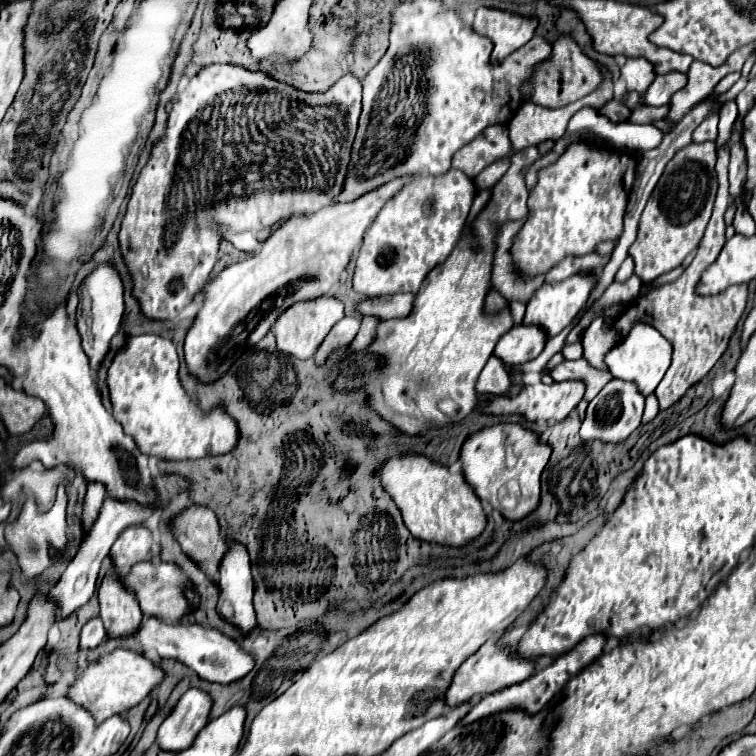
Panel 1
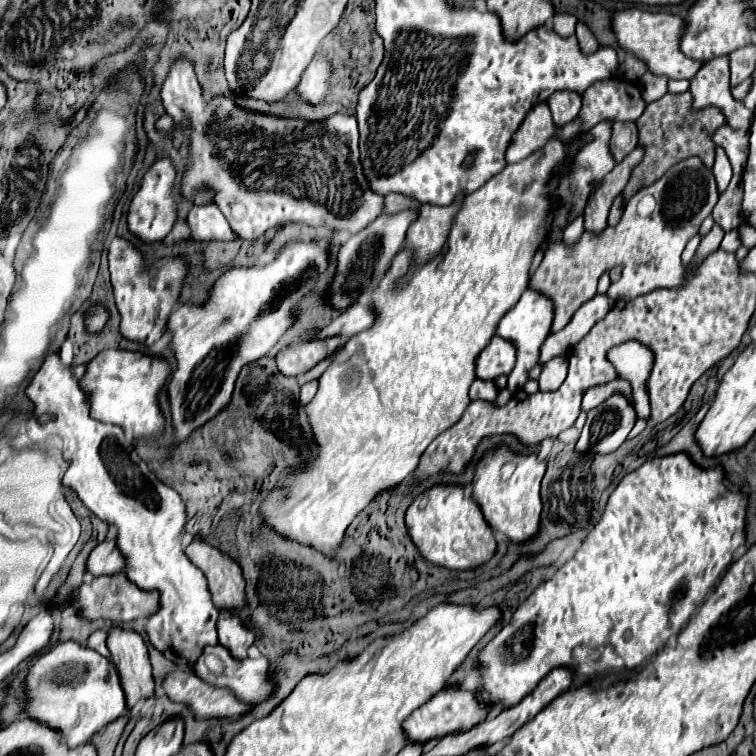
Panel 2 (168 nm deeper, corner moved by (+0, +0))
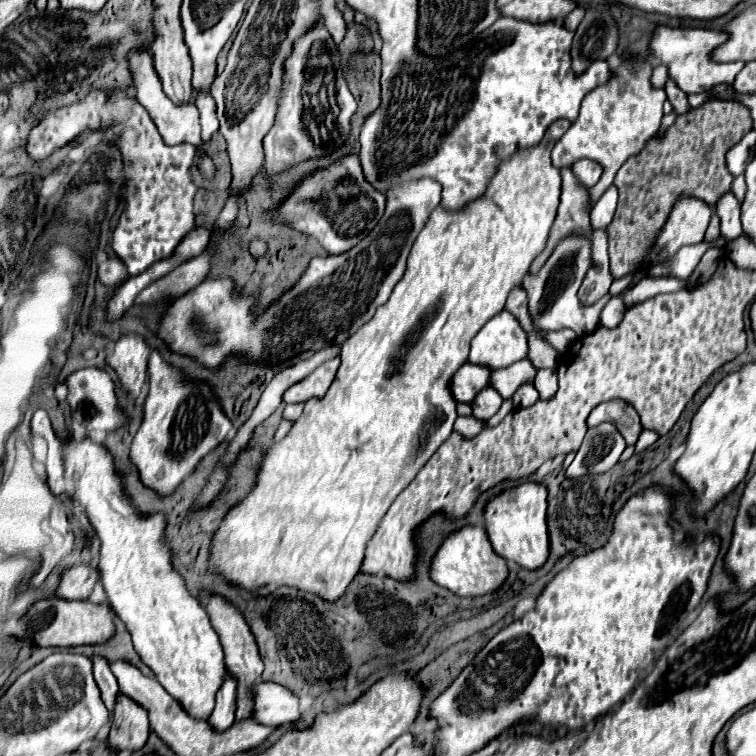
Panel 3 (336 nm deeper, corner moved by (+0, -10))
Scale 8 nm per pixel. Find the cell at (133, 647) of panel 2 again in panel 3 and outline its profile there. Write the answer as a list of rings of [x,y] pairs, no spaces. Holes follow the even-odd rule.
[[[118,693],[114,715],[112,715],[110,747],[140,749],[144,747],[148,735],[150,735],[150,723],[144,707],[140,707],[140,703],[130,699],[128,695]]]

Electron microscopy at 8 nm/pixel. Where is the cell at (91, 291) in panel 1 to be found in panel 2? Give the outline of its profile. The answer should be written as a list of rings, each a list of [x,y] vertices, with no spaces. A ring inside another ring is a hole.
[[[92,307],[86,315],[86,325],[88,325],[88,331],[92,333],[98,333],[108,321],[108,313],[104,307]]]

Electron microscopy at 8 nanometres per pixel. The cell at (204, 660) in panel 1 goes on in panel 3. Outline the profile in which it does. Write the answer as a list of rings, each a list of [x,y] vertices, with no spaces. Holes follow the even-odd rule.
[[[260,681],[252,687],[252,717],[268,727],[276,727],[298,719],[298,697],[278,683]]]

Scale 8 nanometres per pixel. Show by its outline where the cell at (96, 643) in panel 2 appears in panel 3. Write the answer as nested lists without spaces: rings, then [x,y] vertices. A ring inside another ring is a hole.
[[[94,655],[92,661],[94,661],[94,679],[102,691],[102,699],[106,703],[106,707],[112,711],[114,701],[116,701],[116,693],[118,693],[118,683],[116,683],[116,677],[112,675],[110,661],[102,655]]]

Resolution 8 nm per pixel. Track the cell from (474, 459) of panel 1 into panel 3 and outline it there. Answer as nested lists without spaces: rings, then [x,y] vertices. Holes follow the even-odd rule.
[[[522,483],[514,491],[502,491],[488,499],[484,507],[484,523],[494,551],[526,569],[538,569],[548,557],[546,527],[546,487],[544,483]]]

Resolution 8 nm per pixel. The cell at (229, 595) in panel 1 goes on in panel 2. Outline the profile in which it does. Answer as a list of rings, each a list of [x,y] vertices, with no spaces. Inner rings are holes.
[[[220,613],[218,639],[220,645],[226,647],[234,659],[246,659],[246,651],[254,643],[256,635],[246,623],[238,621],[234,613]]]

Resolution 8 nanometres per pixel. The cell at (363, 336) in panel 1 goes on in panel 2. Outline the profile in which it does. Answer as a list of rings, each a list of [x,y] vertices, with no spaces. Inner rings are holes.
[[[318,379],[304,384],[300,389],[298,399],[299,403],[304,406],[307,405],[314,397],[317,388],[318,388]]]

